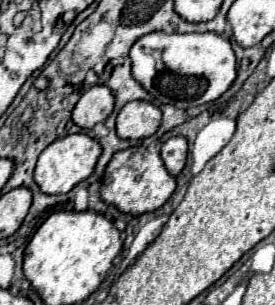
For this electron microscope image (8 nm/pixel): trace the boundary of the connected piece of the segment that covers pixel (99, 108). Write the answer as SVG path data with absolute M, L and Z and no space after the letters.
M97 84L91 86L79 102L73 108L73 122L81 128L93 128L99 122L105 122L105 118L113 112L115 106L115 96L111 94L109 86Z

